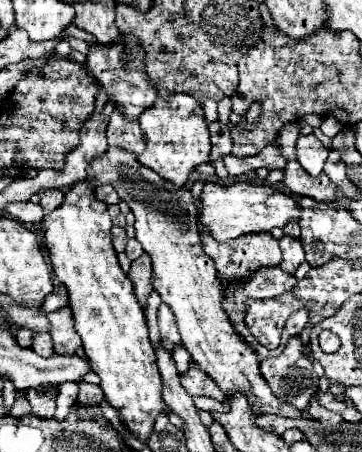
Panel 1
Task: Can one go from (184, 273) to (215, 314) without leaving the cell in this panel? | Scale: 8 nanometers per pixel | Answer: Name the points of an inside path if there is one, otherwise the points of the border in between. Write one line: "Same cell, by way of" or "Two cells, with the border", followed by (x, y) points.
Same cell, by way of (198, 294)

